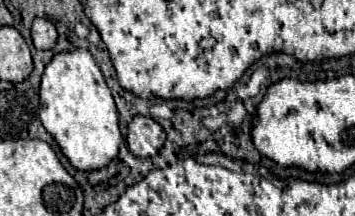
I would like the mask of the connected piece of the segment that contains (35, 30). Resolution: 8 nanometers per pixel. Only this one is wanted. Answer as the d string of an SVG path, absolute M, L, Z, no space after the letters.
M35 18L31 26L31 38L33 38L35 48L49 50L57 42L57 30L47 18Z

